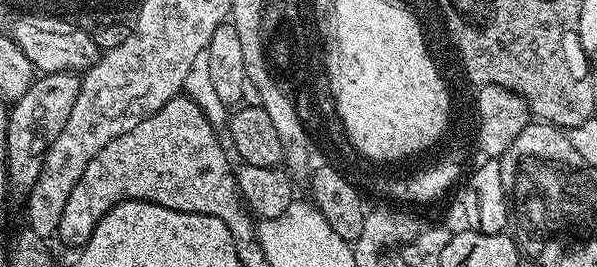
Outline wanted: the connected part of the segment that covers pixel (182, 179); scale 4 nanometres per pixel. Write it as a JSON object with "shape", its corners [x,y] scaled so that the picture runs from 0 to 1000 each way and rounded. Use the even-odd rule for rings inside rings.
{"shape":[[[300,356],[288,367],[288,375],[285,375],[283,386],[278,390],[275,401],[268,401],[268,416],[261,416],[260,423],[256,423],[253,438],[250,438],[248,446],[241,446],[241,461],[235,461],[228,476],[221,476],[221,491],[214,491],[208,506],[201,506],[194,521],[188,521],[188,536],[181,536],[181,551],[174,551],[171,562],[168,562],[166,573],[161,577],[157,592],[154,596],[154,610],[147,610],[147,625],[141,625],[141,655],[134,655],[134,670],[127,670],[127,700],[121,700],[121,715],[114,730],[114,760],[107,760],[101,775],[99,798],[104,798],[104,801],[101,801],[97,813],[99,895],[104,899],[106,910],[111,918],[126,918],[126,925],[136,925],[136,921],[144,918],[147,910],[147,895],[154,880],[154,865],[161,850],[161,835],[166,828],[166,820],[169,820],[173,805],[179,798],[181,787],[184,787],[184,779],[188,779],[188,772],[196,768],[199,753],[253,753],[255,760],[261,760],[268,775],[281,775],[283,783],[300,779],[300,768],[302,768],[302,779],[307,798],[355,798],[360,805],[387,805],[385,798],[395,794],[399,783],[399,768],[402,783],[402,742],[399,730],[399,682],[395,674],[394,652],[389,644],[389,618],[385,633],[385,603],[382,592],[379,592],[379,573],[375,562],[372,562],[372,543],[369,532],[365,532],[365,513],[358,498],[363,498],[362,476],[358,472],[358,464],[355,464],[353,453],[347,446],[347,438],[342,431],[342,416],[335,416],[335,401],[328,401],[328,386],[325,382],[325,375],[322,375],[318,363],[313,363],[310,356]]]}

